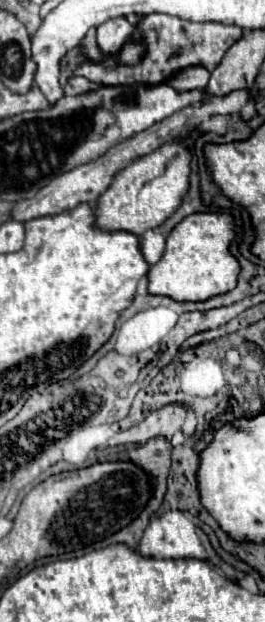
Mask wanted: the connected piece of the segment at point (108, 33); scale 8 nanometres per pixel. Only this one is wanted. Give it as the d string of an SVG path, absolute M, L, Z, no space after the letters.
M125 17L109 19L97 29L97 45L103 53L117 53L127 41L127 37L131 35L131 31L133 31L133 25Z

